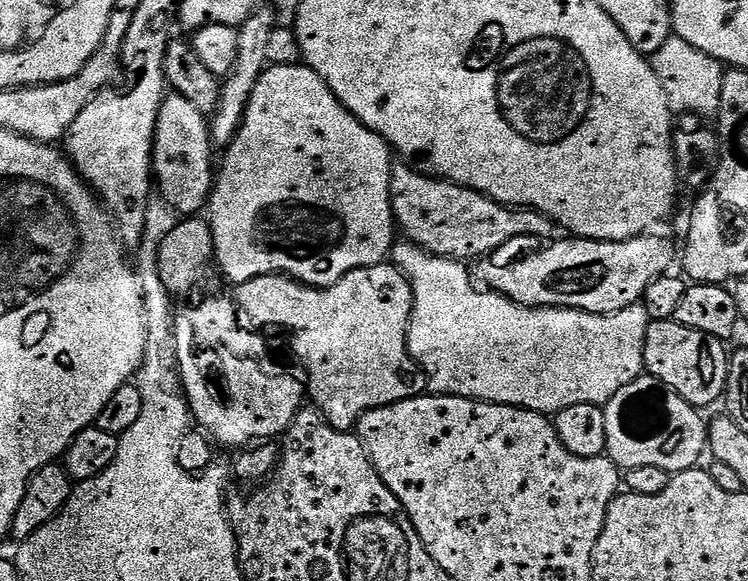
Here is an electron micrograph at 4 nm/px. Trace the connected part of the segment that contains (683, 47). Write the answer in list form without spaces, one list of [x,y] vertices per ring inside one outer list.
[[[675,34],[650,59],[654,74],[658,74],[662,82],[662,90],[666,90],[666,98],[673,113],[689,112],[692,116],[712,117],[719,113],[726,71],[720,61],[710,58],[710,54],[702,54],[698,46],[690,46],[690,42]]]

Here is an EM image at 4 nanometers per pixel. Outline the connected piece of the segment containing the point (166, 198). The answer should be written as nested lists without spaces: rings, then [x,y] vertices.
[[[175,94],[165,95],[158,110],[156,135],[152,141],[152,171],[154,184],[161,192],[163,203],[184,218],[192,218],[209,207],[214,187],[214,164],[212,168],[212,139],[208,125],[209,117]]]

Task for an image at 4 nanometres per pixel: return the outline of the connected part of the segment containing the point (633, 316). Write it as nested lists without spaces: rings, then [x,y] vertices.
[[[411,242],[403,243],[393,243],[390,260],[403,272],[404,277],[412,282],[412,317],[408,323],[408,353],[416,359],[420,369],[427,376],[428,388],[435,395],[461,396],[471,400],[484,400],[487,404],[509,404],[515,408],[529,408],[532,412],[541,414],[555,414],[570,406],[582,406],[583,404],[603,406],[610,398],[614,398],[614,394],[618,394],[618,390],[622,390],[627,384],[637,380],[645,371],[644,343],[650,321],[643,303],[630,306],[612,316],[579,312],[573,308],[527,308],[510,298],[506,298],[498,291],[487,290],[488,292],[483,292],[482,289],[476,288],[475,282],[468,277],[469,265],[467,263],[451,260],[448,256],[436,256]]]

